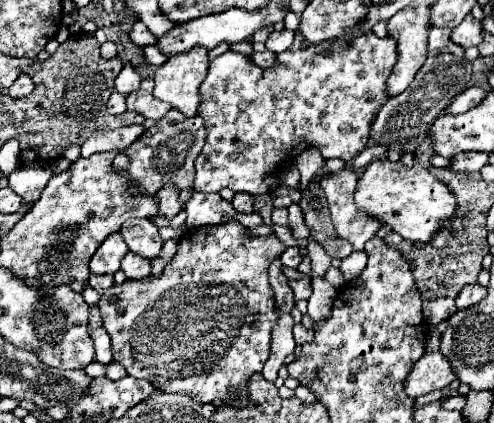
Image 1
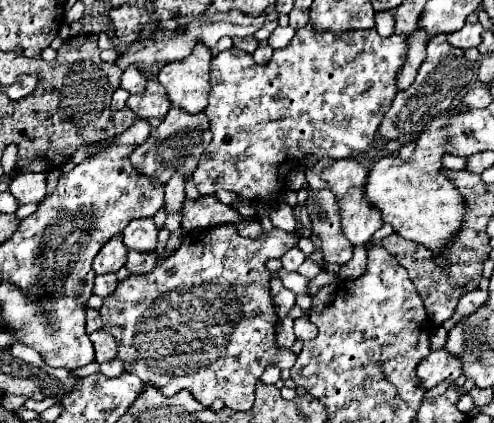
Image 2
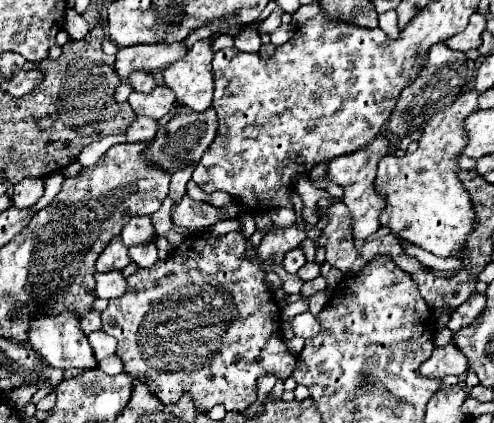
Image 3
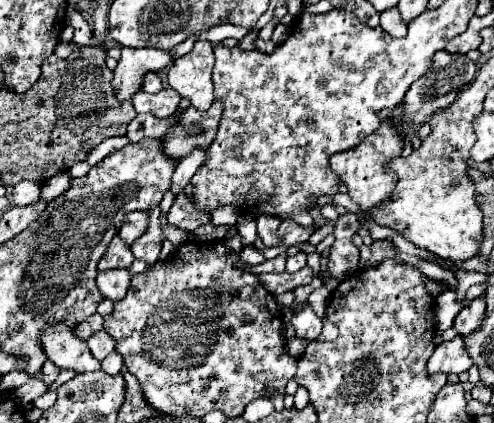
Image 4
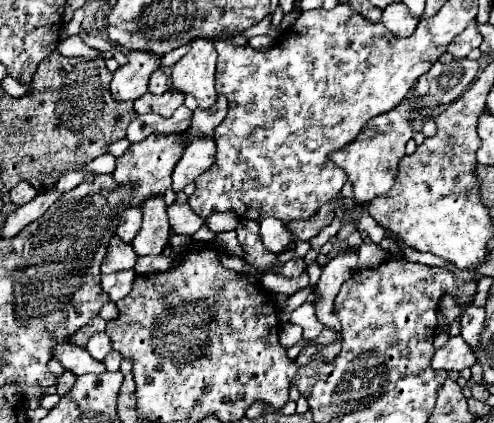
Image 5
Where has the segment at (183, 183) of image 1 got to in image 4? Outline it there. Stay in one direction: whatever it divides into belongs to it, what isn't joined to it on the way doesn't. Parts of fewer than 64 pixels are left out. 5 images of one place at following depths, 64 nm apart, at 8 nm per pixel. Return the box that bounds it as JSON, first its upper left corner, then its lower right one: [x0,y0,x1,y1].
[164,100,224,160]

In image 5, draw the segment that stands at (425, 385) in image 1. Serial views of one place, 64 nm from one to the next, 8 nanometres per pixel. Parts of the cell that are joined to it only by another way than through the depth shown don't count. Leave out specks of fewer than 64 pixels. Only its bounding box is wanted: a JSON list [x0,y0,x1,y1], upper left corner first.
[432,336,476,370]

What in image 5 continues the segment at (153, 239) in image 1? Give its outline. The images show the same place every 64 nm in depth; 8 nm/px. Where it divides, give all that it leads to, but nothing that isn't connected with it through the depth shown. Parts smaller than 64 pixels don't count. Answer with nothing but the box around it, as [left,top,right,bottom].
[116,206,142,242]

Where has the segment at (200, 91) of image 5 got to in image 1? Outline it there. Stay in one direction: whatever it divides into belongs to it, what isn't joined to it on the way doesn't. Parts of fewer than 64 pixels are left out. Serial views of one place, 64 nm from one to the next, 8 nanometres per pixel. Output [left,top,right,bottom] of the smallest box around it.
[154,46,208,116]

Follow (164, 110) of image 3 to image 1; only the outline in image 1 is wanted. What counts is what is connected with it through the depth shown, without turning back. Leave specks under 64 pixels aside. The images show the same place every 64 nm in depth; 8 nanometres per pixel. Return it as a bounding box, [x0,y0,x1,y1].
[126,78,172,120]

